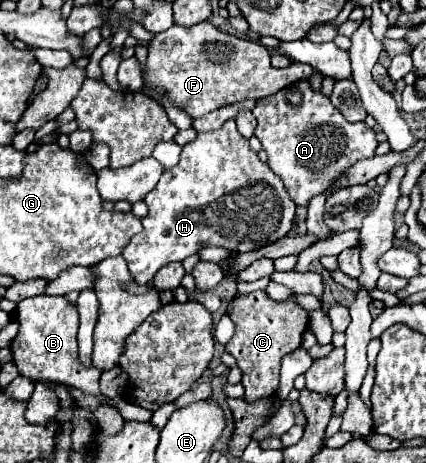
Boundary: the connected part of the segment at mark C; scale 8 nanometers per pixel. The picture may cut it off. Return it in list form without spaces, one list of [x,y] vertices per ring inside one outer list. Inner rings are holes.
[[[264,291],[238,295],[228,305],[228,317],[236,325],[236,333],[226,345],[226,351],[236,359],[242,371],[242,385],[246,389],[244,401],[254,403],[262,397],[274,397],[280,385],[282,357],[302,345],[302,335],[308,329],[308,311],[288,299],[284,303],[272,301]]]

